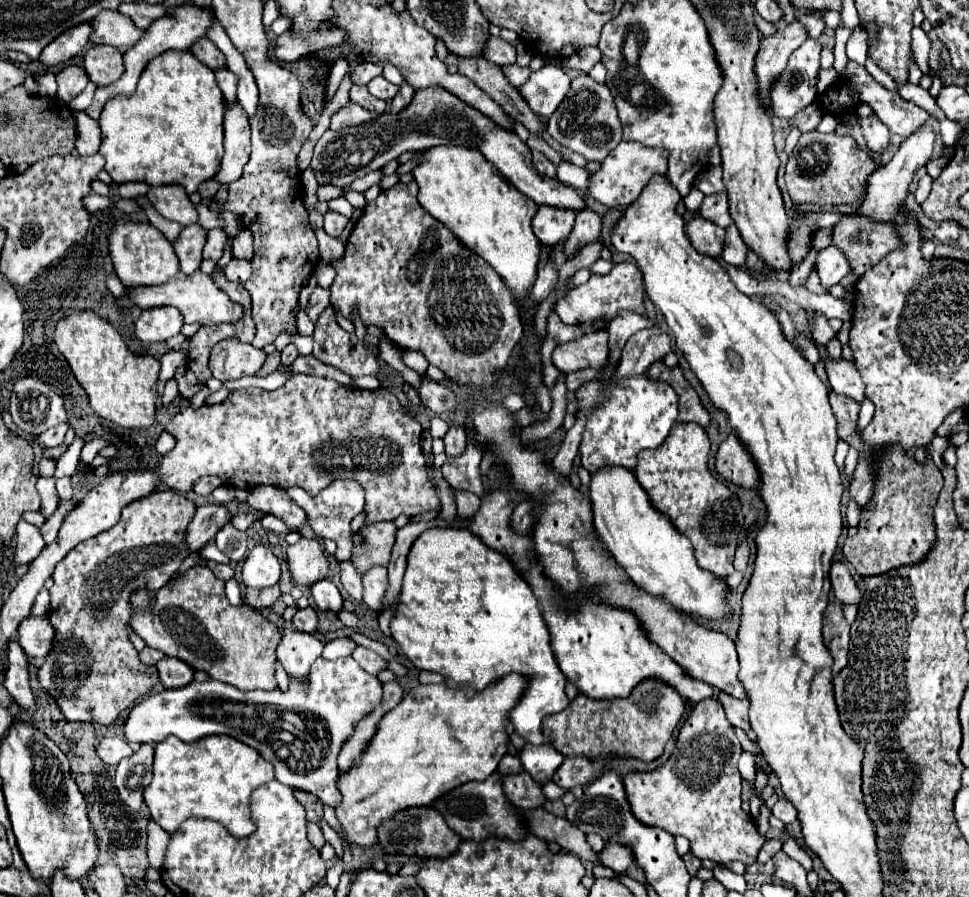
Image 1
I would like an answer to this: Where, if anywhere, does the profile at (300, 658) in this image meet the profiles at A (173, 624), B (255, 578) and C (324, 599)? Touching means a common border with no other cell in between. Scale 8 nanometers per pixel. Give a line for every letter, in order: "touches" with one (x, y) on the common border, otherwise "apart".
A: touches (279, 643)
B: apart
C: apart

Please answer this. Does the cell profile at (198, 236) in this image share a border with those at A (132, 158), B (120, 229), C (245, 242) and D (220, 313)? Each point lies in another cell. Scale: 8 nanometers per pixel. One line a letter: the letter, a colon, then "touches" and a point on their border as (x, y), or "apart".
A: apart
B: touches (176, 255)
C: apart
D: touches (187, 274)

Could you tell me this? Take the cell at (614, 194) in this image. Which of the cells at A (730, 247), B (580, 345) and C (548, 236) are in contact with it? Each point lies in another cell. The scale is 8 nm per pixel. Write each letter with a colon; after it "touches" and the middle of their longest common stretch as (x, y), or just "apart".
A: apart
B: apart
C: apart

